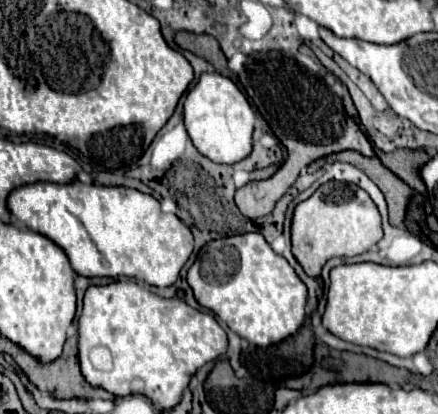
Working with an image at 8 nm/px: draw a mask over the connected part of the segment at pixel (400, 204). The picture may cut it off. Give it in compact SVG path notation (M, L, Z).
M340 151L328 157L330 161L346 161L352 163L354 167L362 169L384 193L386 203L388 203L388 219L390 225L394 227L402 227L404 223L404 215L406 215L406 203L412 195L412 189L398 179L394 173L390 173L390 169L386 169L378 157L364 157L358 151Z

